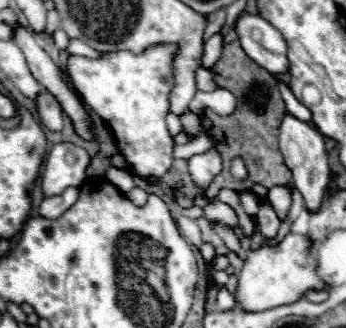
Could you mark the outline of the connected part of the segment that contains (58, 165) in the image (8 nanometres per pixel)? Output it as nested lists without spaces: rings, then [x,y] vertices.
[[[58,143],[46,157],[42,173],[42,191],[46,197],[62,193],[66,187],[80,187],[86,179],[86,169],[92,157],[86,149],[74,143]]]

